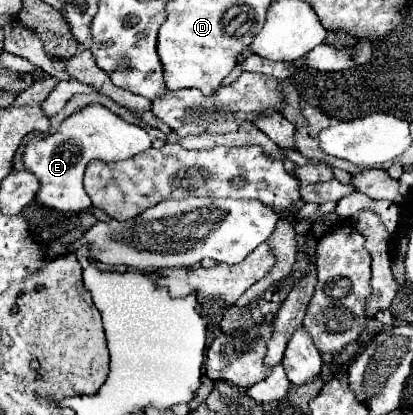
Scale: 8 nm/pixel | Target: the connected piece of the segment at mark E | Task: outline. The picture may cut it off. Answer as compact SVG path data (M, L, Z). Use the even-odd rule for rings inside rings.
M88 104L70 114L60 128L44 140L34 140L24 150L24 168L40 180L36 202L62 214L86 210L90 196L84 190L82 176L90 160L124 160L148 150L152 144L148 132L136 124L126 122L102 104Z

